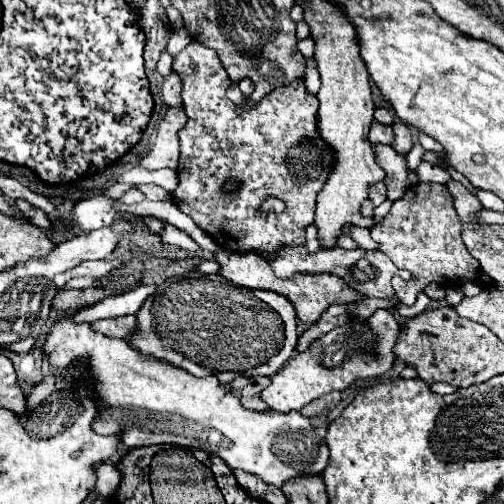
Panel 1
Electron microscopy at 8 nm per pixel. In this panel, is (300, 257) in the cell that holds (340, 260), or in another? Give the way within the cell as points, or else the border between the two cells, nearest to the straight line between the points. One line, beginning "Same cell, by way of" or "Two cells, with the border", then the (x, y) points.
Same cell, by way of (318, 268)

